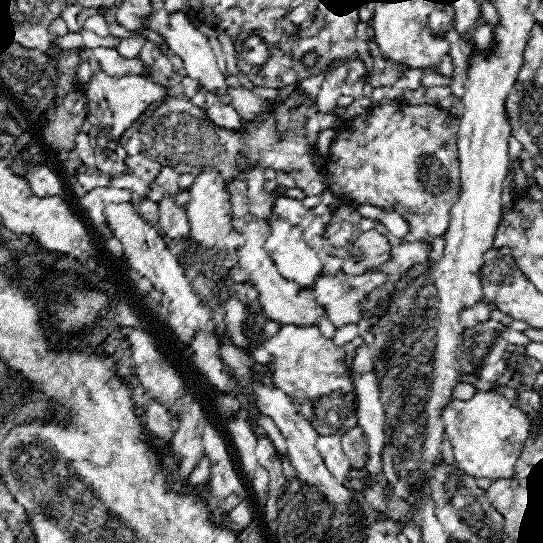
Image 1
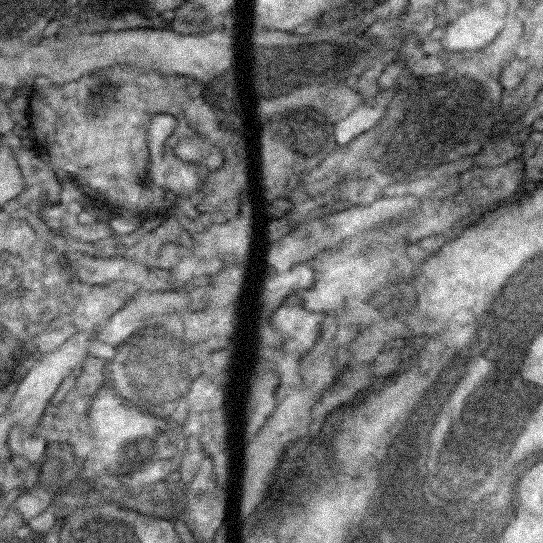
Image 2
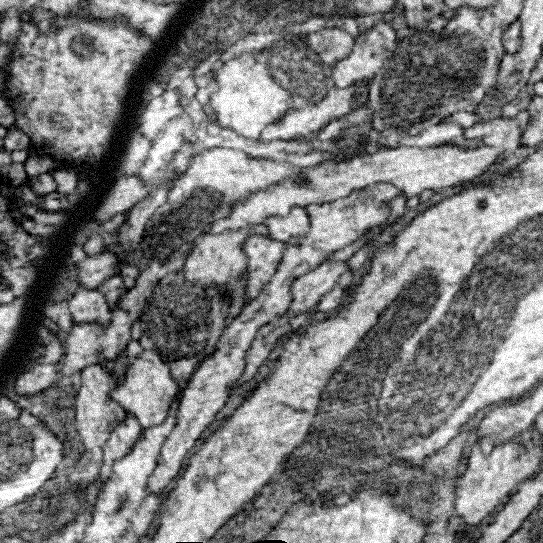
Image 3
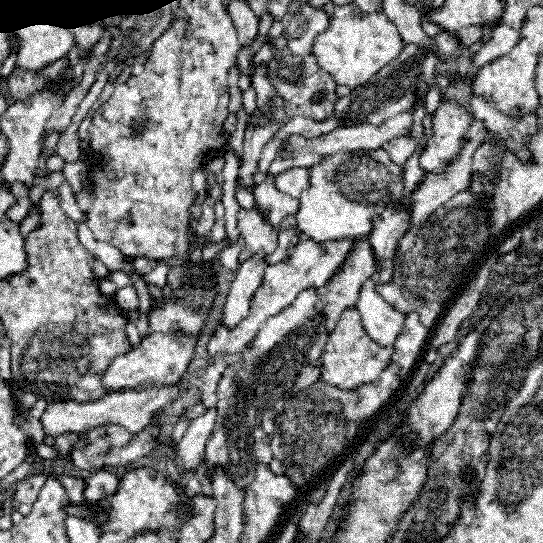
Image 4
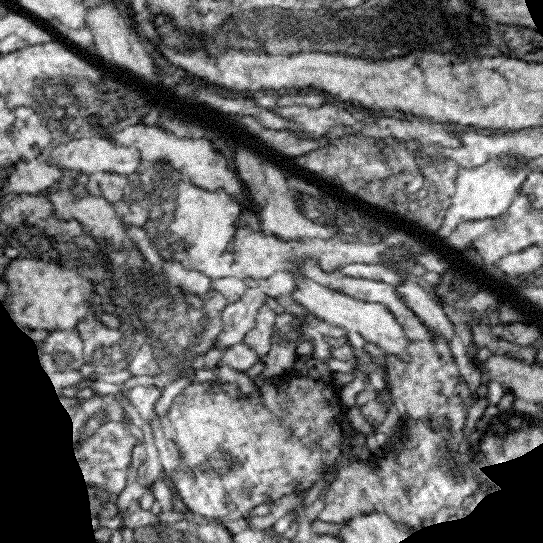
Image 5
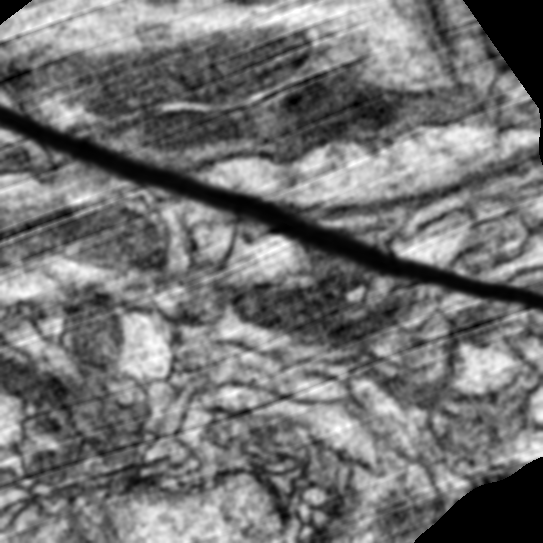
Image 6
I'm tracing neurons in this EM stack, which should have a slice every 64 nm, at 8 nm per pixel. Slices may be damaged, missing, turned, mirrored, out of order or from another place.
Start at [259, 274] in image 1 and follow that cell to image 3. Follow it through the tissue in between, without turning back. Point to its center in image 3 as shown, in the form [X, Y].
[123, 193]

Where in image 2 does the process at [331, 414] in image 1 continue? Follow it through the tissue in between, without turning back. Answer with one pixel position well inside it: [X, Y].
[271, 157]

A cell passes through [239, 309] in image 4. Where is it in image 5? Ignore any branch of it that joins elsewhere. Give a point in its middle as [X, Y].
[281, 282]

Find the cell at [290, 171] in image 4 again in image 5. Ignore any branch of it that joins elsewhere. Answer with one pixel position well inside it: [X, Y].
[198, 283]

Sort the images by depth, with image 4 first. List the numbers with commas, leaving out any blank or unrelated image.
4, 6, 5, 3, 2, 1

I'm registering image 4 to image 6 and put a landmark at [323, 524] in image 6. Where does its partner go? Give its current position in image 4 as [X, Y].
[98, 287]

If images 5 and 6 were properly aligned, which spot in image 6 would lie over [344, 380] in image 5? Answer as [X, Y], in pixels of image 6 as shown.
[277, 472]

